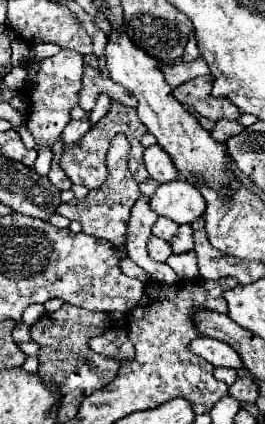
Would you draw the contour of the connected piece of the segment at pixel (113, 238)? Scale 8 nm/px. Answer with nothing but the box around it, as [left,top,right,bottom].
[58,136,140,246]

